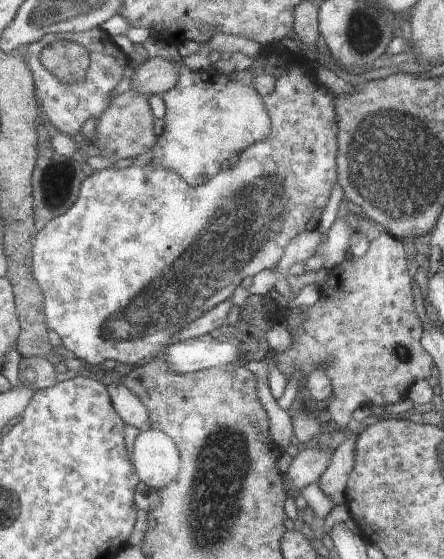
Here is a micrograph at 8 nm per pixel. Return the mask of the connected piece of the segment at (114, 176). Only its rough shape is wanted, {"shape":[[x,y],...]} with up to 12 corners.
{"shape":[[335,99],[192,187],[121,163],[33,239],[45,325],[139,365],[318,229]]}

